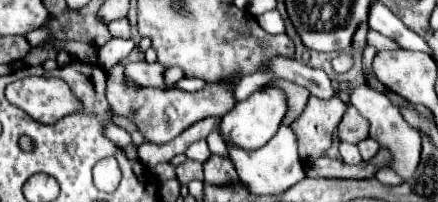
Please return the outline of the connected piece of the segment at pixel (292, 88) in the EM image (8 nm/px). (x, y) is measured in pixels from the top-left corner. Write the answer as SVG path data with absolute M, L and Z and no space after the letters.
M274 80L274 82L270 82L270 84L278 86L278 88L282 88L282 90L286 92L290 110L288 110L288 114L286 114L286 120L284 120L284 122L286 122L286 124L294 122L294 120L302 114L302 110L304 110L304 106L306 106L306 100L308 100L310 92L308 92L306 88L302 88L302 86L290 84L290 82L286 82L286 80Z

